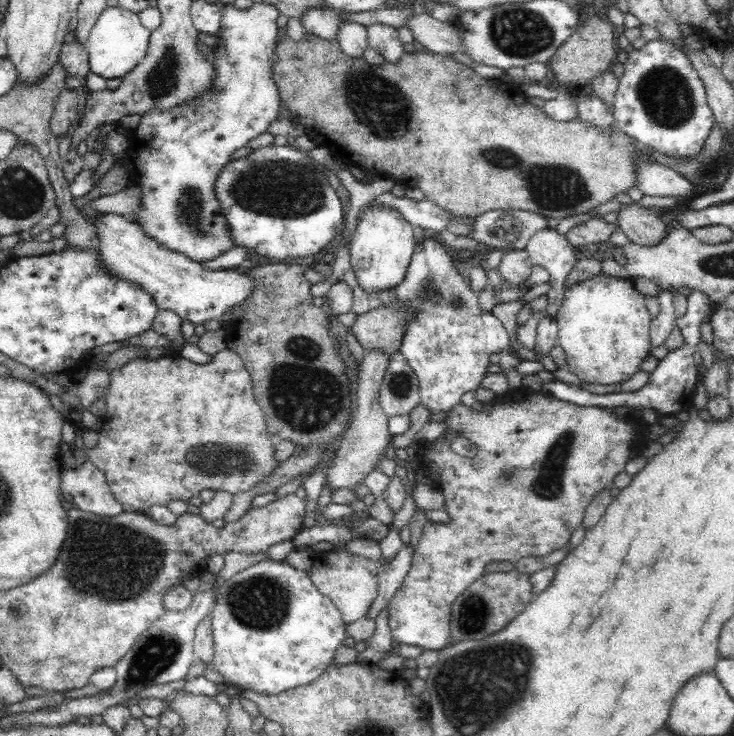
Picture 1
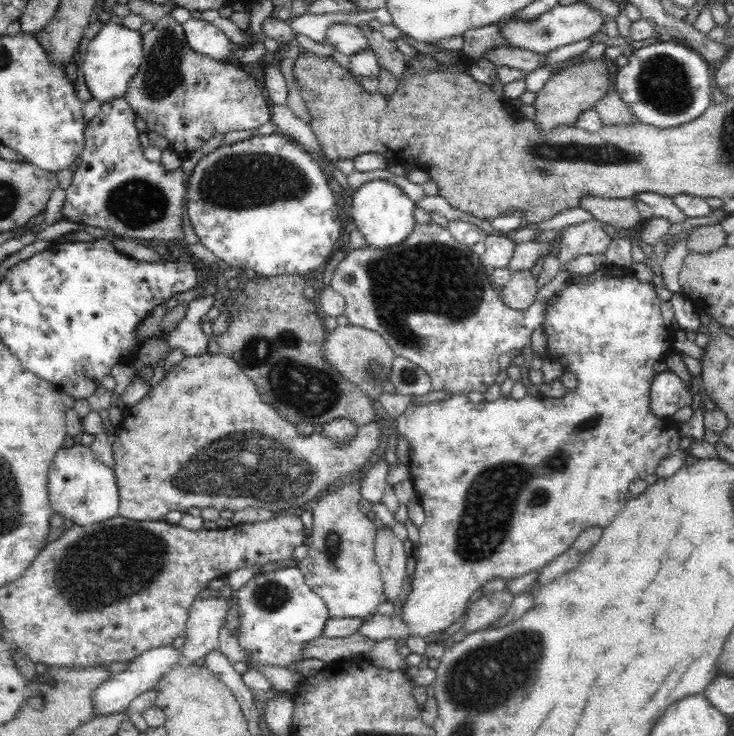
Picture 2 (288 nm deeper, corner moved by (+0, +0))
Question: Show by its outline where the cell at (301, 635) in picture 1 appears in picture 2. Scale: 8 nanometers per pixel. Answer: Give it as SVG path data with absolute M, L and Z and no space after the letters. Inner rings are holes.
M298 566L280 568L276 572L254 576L242 590L236 592L238 598L238 632L240 646L250 658L250 666L270 664L292 668L296 662L304 660L304 648L322 636L326 620L330 618L324 600L312 592L306 578Z

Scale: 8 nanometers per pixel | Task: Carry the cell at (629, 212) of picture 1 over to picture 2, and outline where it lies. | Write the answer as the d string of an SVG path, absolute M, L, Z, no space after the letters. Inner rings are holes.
M588 196L588 198L580 198L578 204L582 210L590 212L594 216L594 220L608 224L616 230L620 228L634 228L636 224L642 222L640 212L636 208L636 200L628 198L628 200L606 200L606 198L598 198L598 196Z

